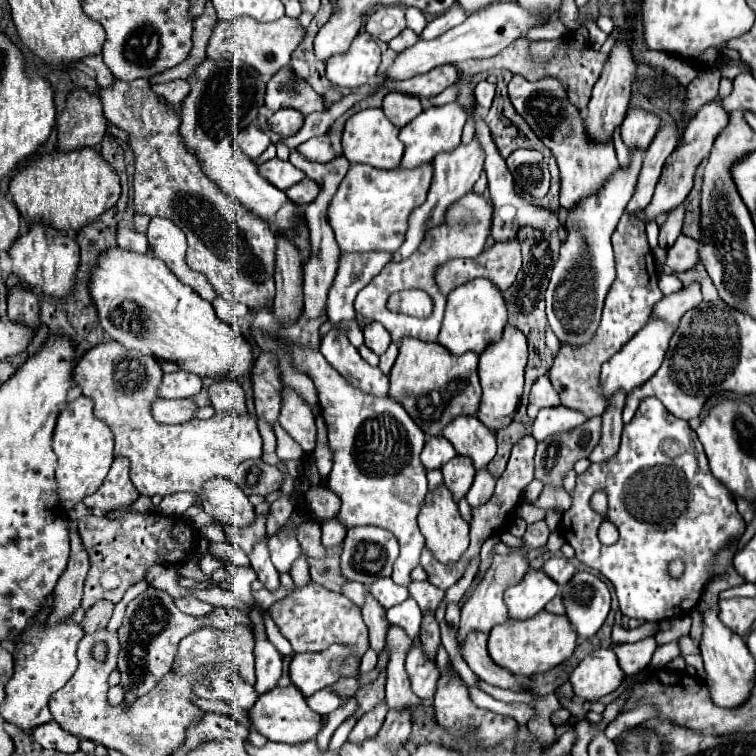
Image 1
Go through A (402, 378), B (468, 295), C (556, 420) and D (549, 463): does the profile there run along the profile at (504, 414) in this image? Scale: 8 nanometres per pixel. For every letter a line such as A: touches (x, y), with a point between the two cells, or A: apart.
A: touches (479, 383)
B: touches (494, 340)
C: apart
D: apart

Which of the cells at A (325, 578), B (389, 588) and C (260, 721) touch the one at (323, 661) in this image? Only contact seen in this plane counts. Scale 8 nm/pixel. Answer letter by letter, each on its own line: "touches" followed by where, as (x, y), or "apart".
A: apart
B: apart
C: touches (299, 690)

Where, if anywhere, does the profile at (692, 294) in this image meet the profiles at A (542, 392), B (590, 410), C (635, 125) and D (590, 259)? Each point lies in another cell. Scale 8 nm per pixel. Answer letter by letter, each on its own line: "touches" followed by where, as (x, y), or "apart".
A: apart
B: touches (653, 306)
C: apart
D: apart

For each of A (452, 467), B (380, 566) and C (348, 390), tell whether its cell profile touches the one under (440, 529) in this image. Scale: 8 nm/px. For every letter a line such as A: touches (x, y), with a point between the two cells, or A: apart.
A: touches (450, 491)
B: apart
C: touches (417, 519)

